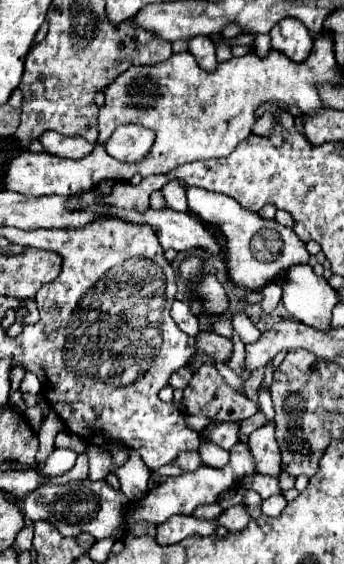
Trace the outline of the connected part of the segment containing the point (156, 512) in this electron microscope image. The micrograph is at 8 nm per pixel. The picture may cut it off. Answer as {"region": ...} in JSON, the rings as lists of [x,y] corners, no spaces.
{"region":[[[238,442],[232,450],[230,450],[230,462],[226,464],[226,468],[210,468],[210,466],[202,466],[200,470],[192,472],[192,474],[182,474],[182,476],[168,476],[162,484],[158,484],[156,488],[146,492],[146,498],[130,504],[122,524],[114,530],[112,538],[114,540],[122,540],[124,534],[128,534],[136,524],[148,522],[154,526],[164,524],[170,516],[176,514],[192,514],[198,506],[202,504],[214,504],[218,500],[218,496],[226,490],[230,490],[236,482],[240,484],[244,478],[254,476],[256,474],[256,460],[252,458],[252,452],[248,450],[246,442]]]}

